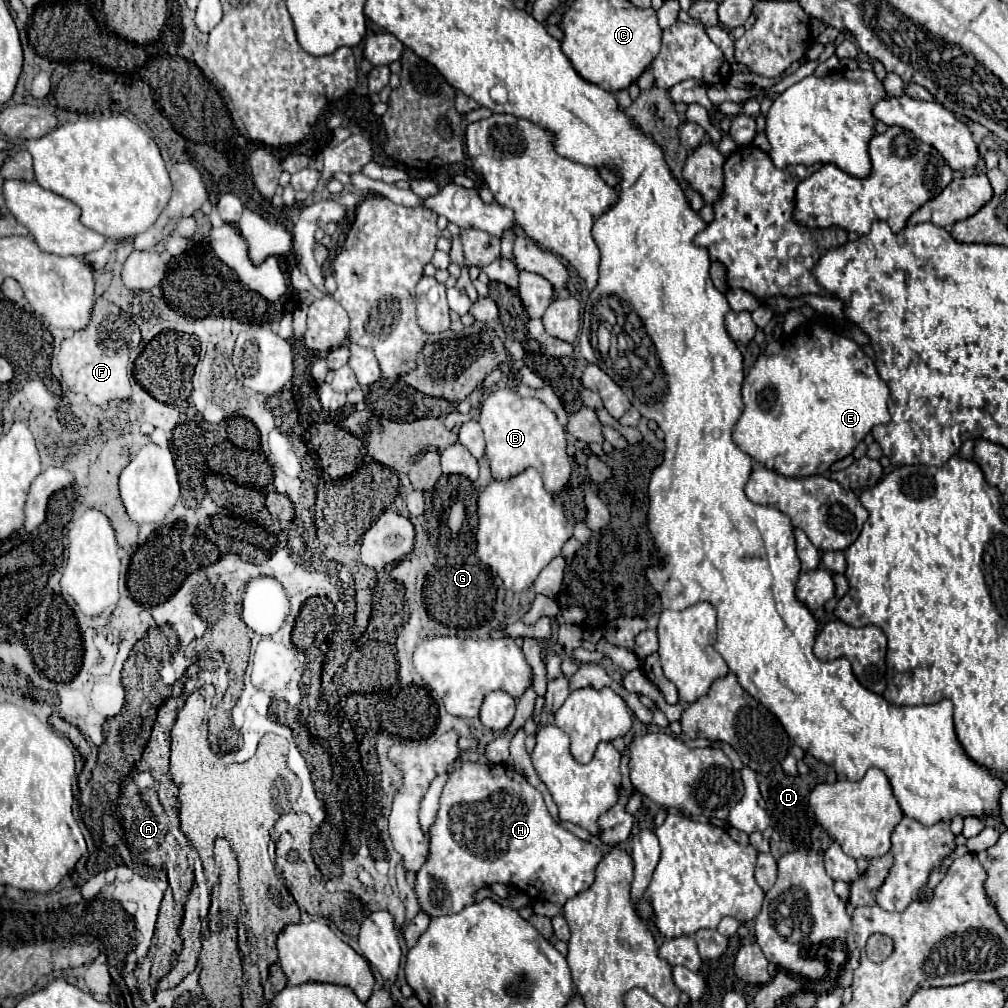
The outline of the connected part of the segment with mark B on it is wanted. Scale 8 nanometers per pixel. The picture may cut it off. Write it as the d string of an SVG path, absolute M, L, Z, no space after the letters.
M497 387L481 401L479 423L485 431L485 455L489 459L493 479L509 479L527 467L533 467L541 473L549 493L557 493L567 485L571 465L565 451L565 429L543 401L525 399L513 389Z

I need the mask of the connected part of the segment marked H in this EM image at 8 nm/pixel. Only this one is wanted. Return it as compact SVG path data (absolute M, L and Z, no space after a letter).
M465 761L451 771L451 777L443 787L437 819L431 827L429 857L417 873L415 889L419 905L431 917L459 913L465 905L475 901L475 891L493 883L511 883L535 901L565 905L567 899L591 887L595 881L595 867L601 857L601 849L575 837L553 821L545 807L543 795L513 767Z

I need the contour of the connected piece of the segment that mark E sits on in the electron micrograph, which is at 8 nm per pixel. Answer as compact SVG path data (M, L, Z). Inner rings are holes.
M813 327L809 333L803 333L799 337L793 337L789 341L783 343L783 349L777 353L777 355L771 355L771 357L759 357L757 363L753 365L751 373L745 377L743 381L743 403L745 403L745 409L743 409L743 415L741 419L737 421L735 425L735 431L733 431L733 439L735 443L747 451L755 461L763 463L767 469L773 469L785 477L809 477L809 475L821 475L825 473L835 461L847 457L853 453L853 449L863 441L863 437L875 427L875 425L881 425L881 423L887 423L891 417L889 417L889 387L887 383L879 377L877 369L875 369L875 363L873 359L869 359L863 349L851 341L849 337L841 335L841 333L835 333L835 331L827 331L827 329L821 329L821 327Z

